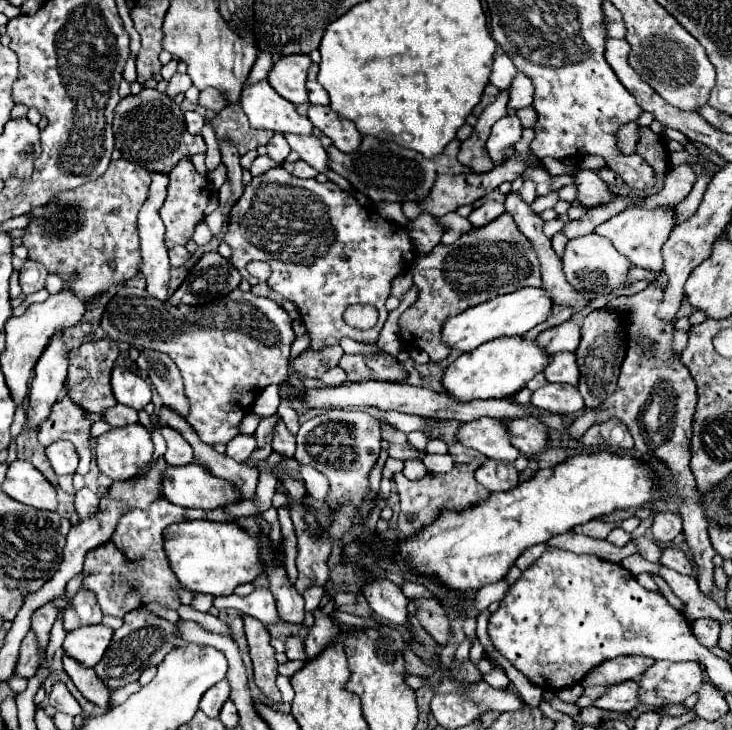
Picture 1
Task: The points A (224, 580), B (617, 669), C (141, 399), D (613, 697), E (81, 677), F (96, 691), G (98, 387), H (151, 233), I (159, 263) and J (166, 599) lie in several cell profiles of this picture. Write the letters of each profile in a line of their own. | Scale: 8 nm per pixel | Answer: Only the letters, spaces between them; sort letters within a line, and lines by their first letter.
A
B
C
D
E F
G
H I
J

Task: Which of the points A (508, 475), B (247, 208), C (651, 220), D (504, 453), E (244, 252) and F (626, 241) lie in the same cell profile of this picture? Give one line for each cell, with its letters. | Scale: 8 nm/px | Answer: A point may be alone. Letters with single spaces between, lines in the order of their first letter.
A
B E
C F
D

